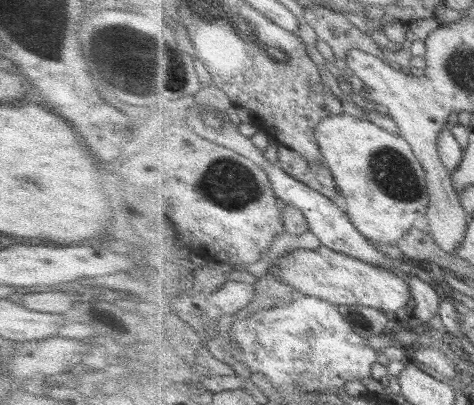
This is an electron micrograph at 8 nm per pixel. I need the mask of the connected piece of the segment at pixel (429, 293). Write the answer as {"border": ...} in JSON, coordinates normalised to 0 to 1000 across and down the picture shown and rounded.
{"border":[[[873,657],[863,667],[863,679],[871,738],[880,748],[878,768],[869,783],[884,795],[888,810],[899,807],[903,805],[903,793],[924,775],[935,738],[924,726],[924,716],[911,706],[905,681],[895,667]]]}

